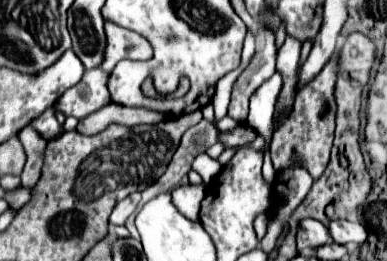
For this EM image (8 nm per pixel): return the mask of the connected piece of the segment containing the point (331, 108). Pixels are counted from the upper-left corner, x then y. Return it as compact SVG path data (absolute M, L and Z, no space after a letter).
M334 54L328 64L308 82L304 84L296 94L294 110L290 118L274 132L272 144L270 144L270 154L272 154L272 164L276 170L286 168L294 162L294 158L300 158L300 162L308 168L312 178L320 178L330 162L330 150L334 142L334 126L336 126L336 76L338 76L338 66L340 66L340 56Z

